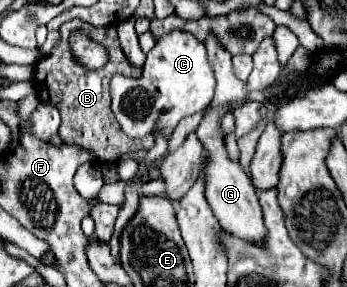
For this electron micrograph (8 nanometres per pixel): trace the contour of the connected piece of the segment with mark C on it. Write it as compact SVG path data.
M168 32L146 54L140 78L128 78L124 74L112 76L110 96L112 112L130 138L144 138L148 132L160 128L170 134L184 116L206 108L214 98L214 70L210 68L206 46L190 32Z

